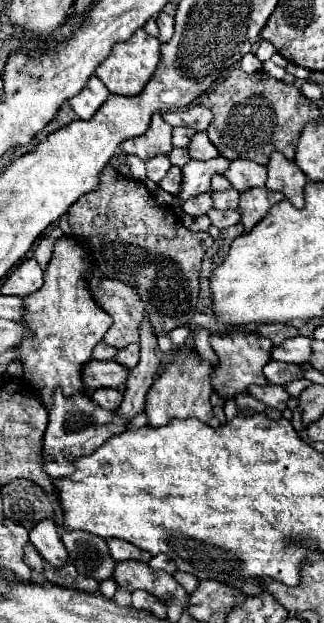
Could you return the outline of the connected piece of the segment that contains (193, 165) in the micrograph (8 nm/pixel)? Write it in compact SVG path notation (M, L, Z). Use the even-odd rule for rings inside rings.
M216 157L210 161L190 161L182 167L182 187L178 193L180 201L186 201L194 195L202 195L210 187L210 179L214 173L224 173L230 161L226 157Z

